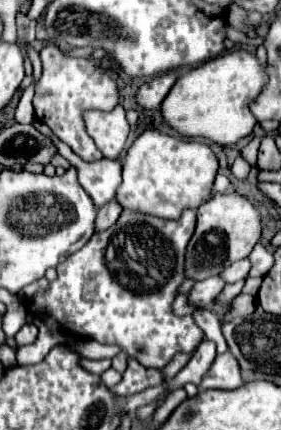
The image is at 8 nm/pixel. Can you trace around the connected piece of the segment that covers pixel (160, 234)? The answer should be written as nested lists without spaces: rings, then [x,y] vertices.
[[[185,209],[177,221],[163,221],[159,217],[123,211],[115,225],[111,225],[107,231],[95,233],[85,247],[59,263],[57,279],[49,283],[49,289],[45,293],[33,297],[31,311],[51,315],[71,335],[89,337],[107,345],[121,345],[129,357],[135,357],[145,367],[163,369],[175,353],[191,353],[205,337],[203,331],[195,325],[193,317],[177,317],[171,311],[177,289],[185,281],[185,247],[193,231],[193,209]]]

